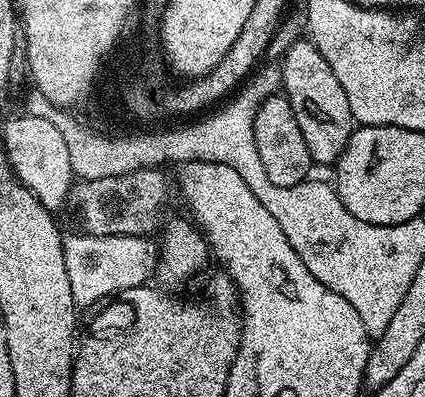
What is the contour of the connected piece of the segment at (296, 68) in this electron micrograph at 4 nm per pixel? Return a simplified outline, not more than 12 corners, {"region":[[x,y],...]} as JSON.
{"region":[[308,38],[279,72],[314,165],[336,165],[355,121]]}

